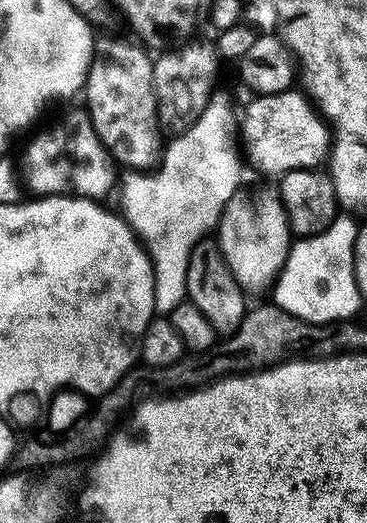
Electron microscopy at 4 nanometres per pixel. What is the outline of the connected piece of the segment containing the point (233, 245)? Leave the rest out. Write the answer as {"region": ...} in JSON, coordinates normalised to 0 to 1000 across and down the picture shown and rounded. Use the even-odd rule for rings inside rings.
{"region":[[[722,356],[689,363],[651,359],[640,373],[621,382],[619,394],[602,405],[599,424],[586,444],[589,457],[610,489],[613,507],[621,509],[632,528],[659,551],[659,556],[695,562],[717,553],[722,556],[749,539],[766,512],[777,505],[798,451],[787,440],[782,405],[768,388],[766,375],[752,358]]]}

